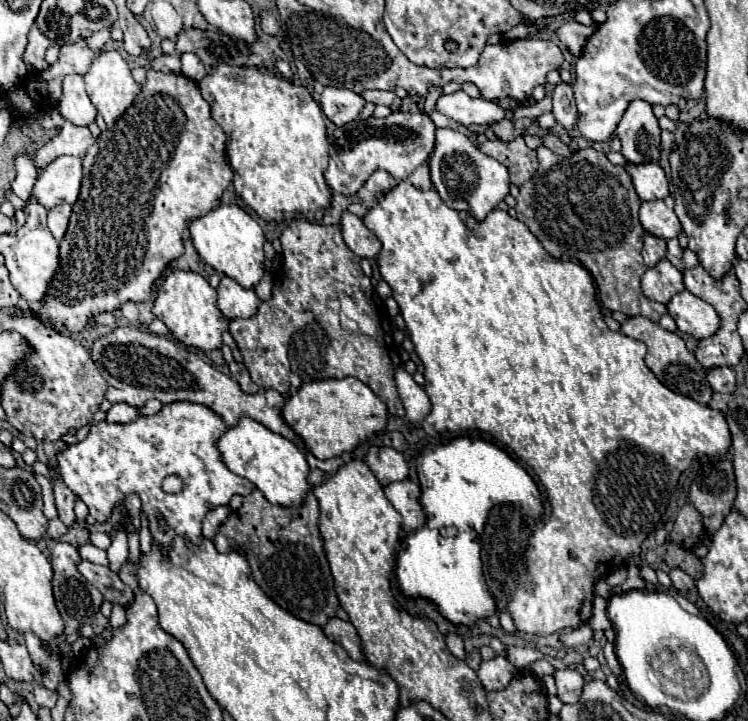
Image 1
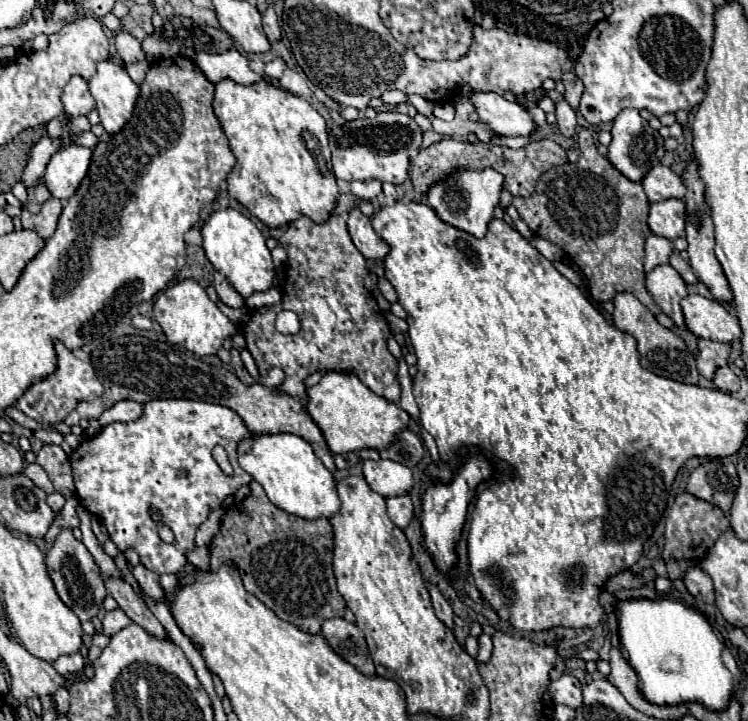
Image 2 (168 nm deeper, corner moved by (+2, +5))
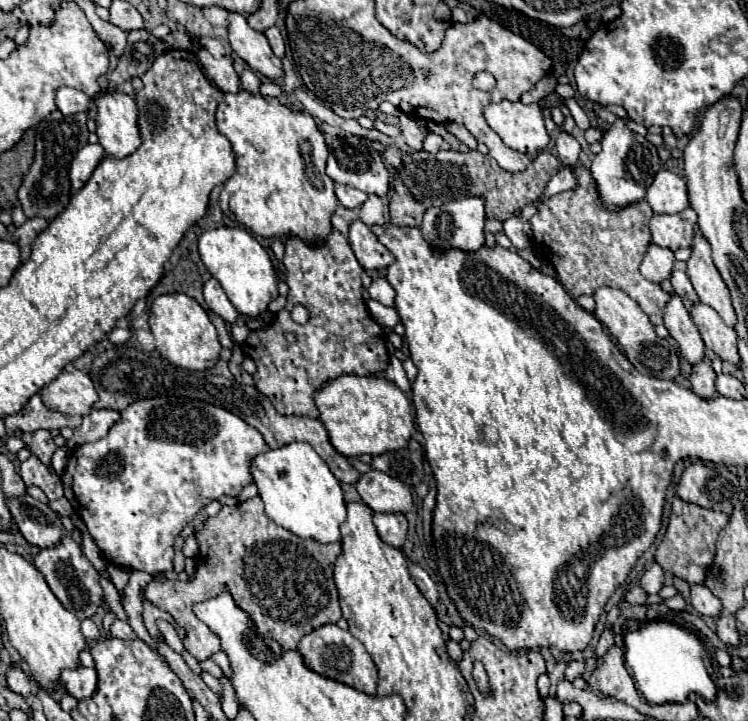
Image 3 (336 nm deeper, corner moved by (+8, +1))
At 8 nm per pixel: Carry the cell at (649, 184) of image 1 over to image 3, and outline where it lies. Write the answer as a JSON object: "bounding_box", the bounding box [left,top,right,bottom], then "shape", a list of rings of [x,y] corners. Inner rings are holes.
{"bounding_box":[646,169,690,215],"shape":[[[664,169],[658,171],[658,175],[654,177],[654,183],[646,191],[646,201],[650,203],[654,213],[660,213],[660,215],[664,213],[672,215],[672,213],[684,211],[686,207],[690,207],[684,177]]]}

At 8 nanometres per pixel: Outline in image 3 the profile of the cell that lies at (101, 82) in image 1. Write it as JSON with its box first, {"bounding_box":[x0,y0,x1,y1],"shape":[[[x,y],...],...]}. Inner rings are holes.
{"bounding_box":[94,91,140,159],"shape":[[[102,91],[94,103],[98,107],[96,135],[106,155],[116,159],[132,155],[140,145],[136,101],[122,91]]]}

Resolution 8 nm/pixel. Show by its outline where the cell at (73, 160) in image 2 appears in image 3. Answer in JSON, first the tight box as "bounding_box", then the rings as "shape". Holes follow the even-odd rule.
{"bounding_box":[70,143,104,191],"shape":[[[88,143],[86,147],[82,147],[78,151],[78,155],[74,157],[72,165],[70,165],[70,181],[72,181],[72,187],[78,191],[84,187],[84,183],[90,179],[92,171],[96,169],[96,165],[104,159],[104,149],[102,145],[92,145]]]}

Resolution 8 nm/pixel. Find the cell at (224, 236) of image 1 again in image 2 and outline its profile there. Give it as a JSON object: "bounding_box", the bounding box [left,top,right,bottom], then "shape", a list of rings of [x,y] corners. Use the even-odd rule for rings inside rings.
{"bounding_box":[200,207,274,299],"shape":[[[230,207],[220,209],[220,211],[214,211],[202,223],[200,233],[202,233],[202,247],[208,261],[214,265],[216,271],[220,271],[230,281],[230,285],[244,299],[250,297],[252,293],[266,291],[268,287],[272,287],[272,279],[274,279],[272,257],[266,247],[264,235],[260,233],[260,229],[250,217],[242,215],[238,209],[230,209]]]}

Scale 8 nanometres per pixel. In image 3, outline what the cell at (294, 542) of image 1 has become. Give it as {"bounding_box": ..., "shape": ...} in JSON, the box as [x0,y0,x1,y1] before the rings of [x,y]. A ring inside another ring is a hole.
{"bounding_box":[144,497,342,661],"shape":[[[260,497],[246,499],[246,501],[242,501],[242,503],[234,505],[234,507],[226,507],[226,505],[222,505],[222,509],[218,511],[218,515],[216,515],[216,517],[208,517],[208,519],[204,521],[204,527],[202,527],[200,531],[196,531],[194,535],[196,535],[198,545],[200,545],[198,555],[196,555],[196,575],[194,575],[190,581],[186,581],[186,583],[182,583],[182,581],[178,581],[178,579],[176,579],[176,581],[170,581],[170,579],[164,579],[164,581],[152,579],[152,581],[148,583],[148,587],[144,589],[144,597],[146,597],[154,607],[158,607],[158,609],[162,609],[162,611],[168,611],[168,613],[172,615],[172,619],[176,621],[176,625],[184,629],[184,637],[182,637],[184,647],[186,647],[186,649],[188,649],[188,651],[190,651],[198,661],[206,661],[206,659],[210,659],[210,657],[212,657],[212,653],[220,651],[222,647],[220,647],[220,639],[218,639],[218,635],[210,633],[210,629],[208,629],[202,621],[198,621],[198,617],[194,615],[192,607],[194,607],[196,603],[202,603],[202,601],[206,601],[206,599],[212,599],[214,595],[220,595],[220,593],[224,593],[224,591],[228,591],[228,593],[232,595],[234,603],[236,603],[242,611],[246,611],[246,613],[250,615],[252,625],[254,625],[254,635],[250,635],[250,637],[248,637],[248,647],[250,647],[250,653],[252,653],[254,657],[262,659],[262,661],[272,661],[272,657],[276,657],[276,655],[280,655],[280,653],[286,653],[286,651],[296,649],[296,647],[298,647],[298,641],[300,641],[306,633],[310,633],[310,631],[314,631],[314,629],[318,629],[318,627],[322,627],[322,625],[326,625],[326,623],[336,623],[336,621],[342,617],[342,611],[340,611],[340,605],[338,605],[338,591],[336,591],[334,575],[332,575],[332,571],[334,571],[334,563],[336,563],[338,555],[342,553],[342,545],[340,545],[340,543],[322,545],[322,543],[318,543],[318,541],[314,541],[314,539],[300,539],[300,537],[292,535],[290,531],[286,531],[286,529],[278,527],[278,525],[276,525],[268,515],[266,515],[266,511],[264,511],[264,503],[262,503],[262,499],[260,499]],[[258,635],[260,635],[260,637],[266,637],[266,639],[276,641],[276,643],[282,647],[282,649],[280,649],[280,653],[272,653],[270,649],[258,649]]]}

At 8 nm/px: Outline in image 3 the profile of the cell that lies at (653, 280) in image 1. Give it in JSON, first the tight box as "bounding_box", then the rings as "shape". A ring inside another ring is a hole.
{"bounding_box":[664,293,706,365],"shape":[[[672,293],[670,301],[664,309],[664,325],[670,331],[670,335],[678,341],[680,351],[688,363],[696,365],[704,359],[704,355],[706,355],[704,341],[702,341],[696,325],[692,323],[682,299],[676,293]]]}

